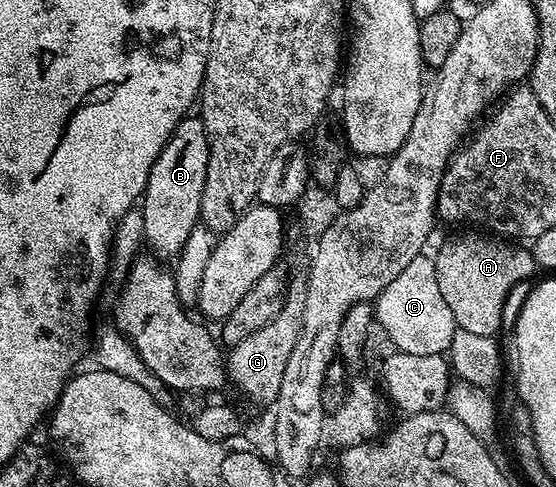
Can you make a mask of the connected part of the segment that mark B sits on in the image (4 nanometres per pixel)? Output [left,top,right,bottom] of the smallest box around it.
[140,115,209,258]

